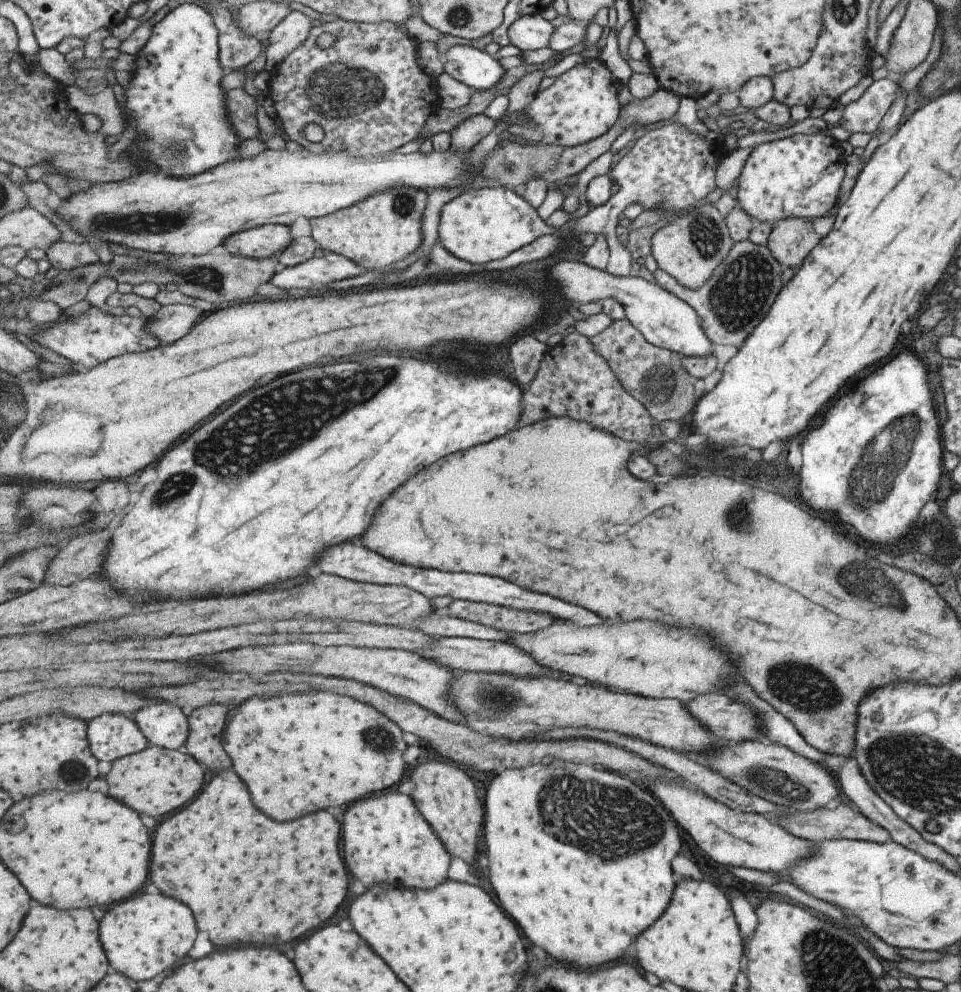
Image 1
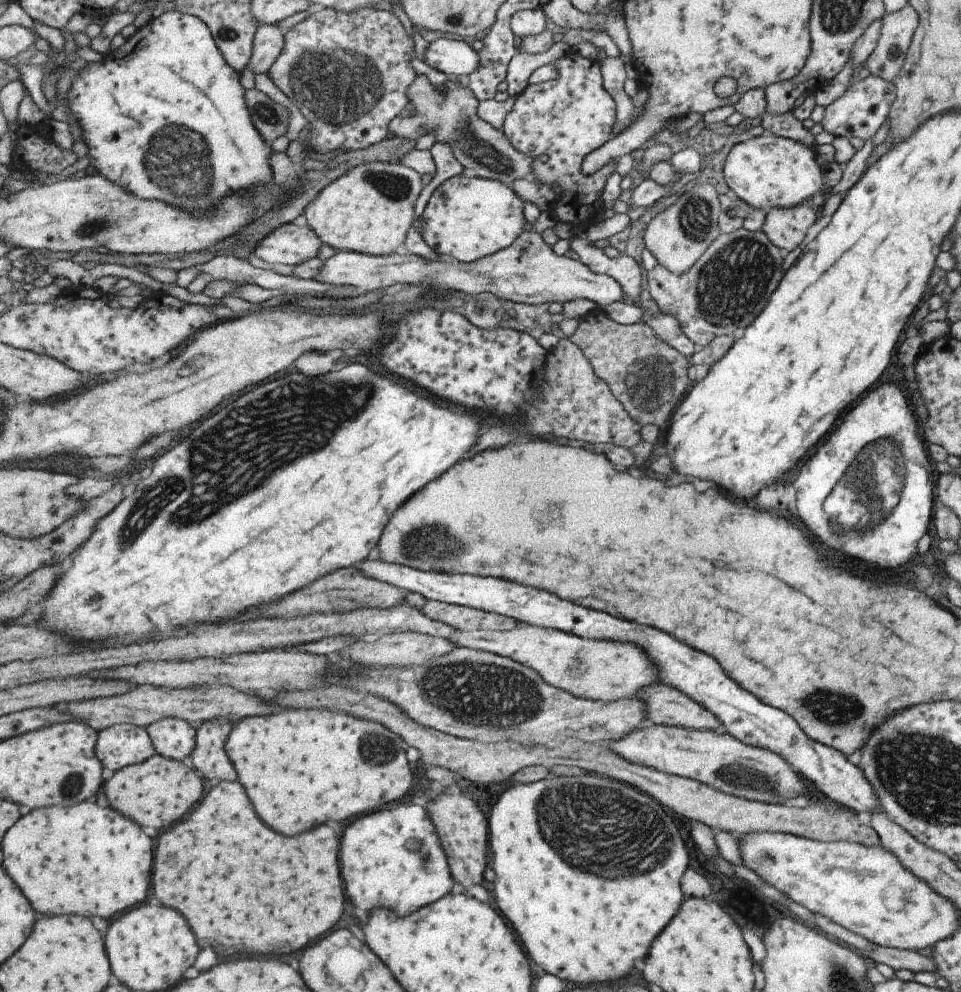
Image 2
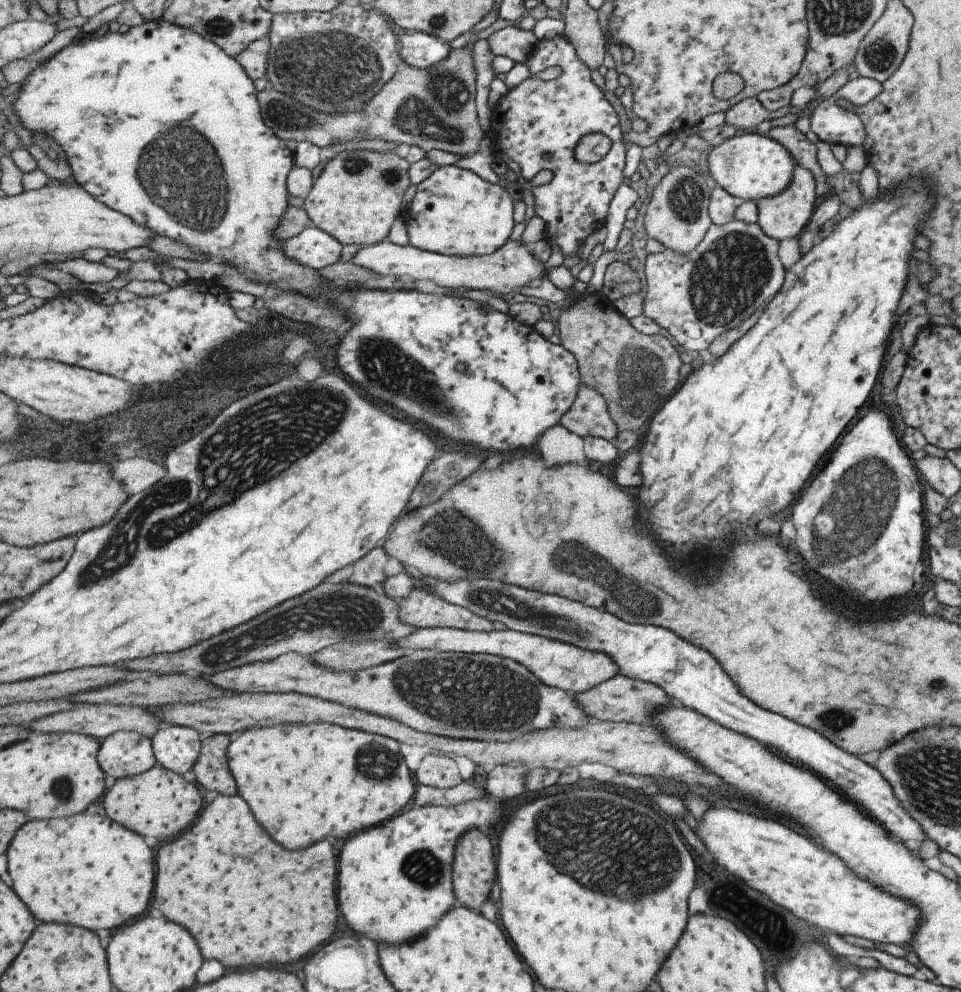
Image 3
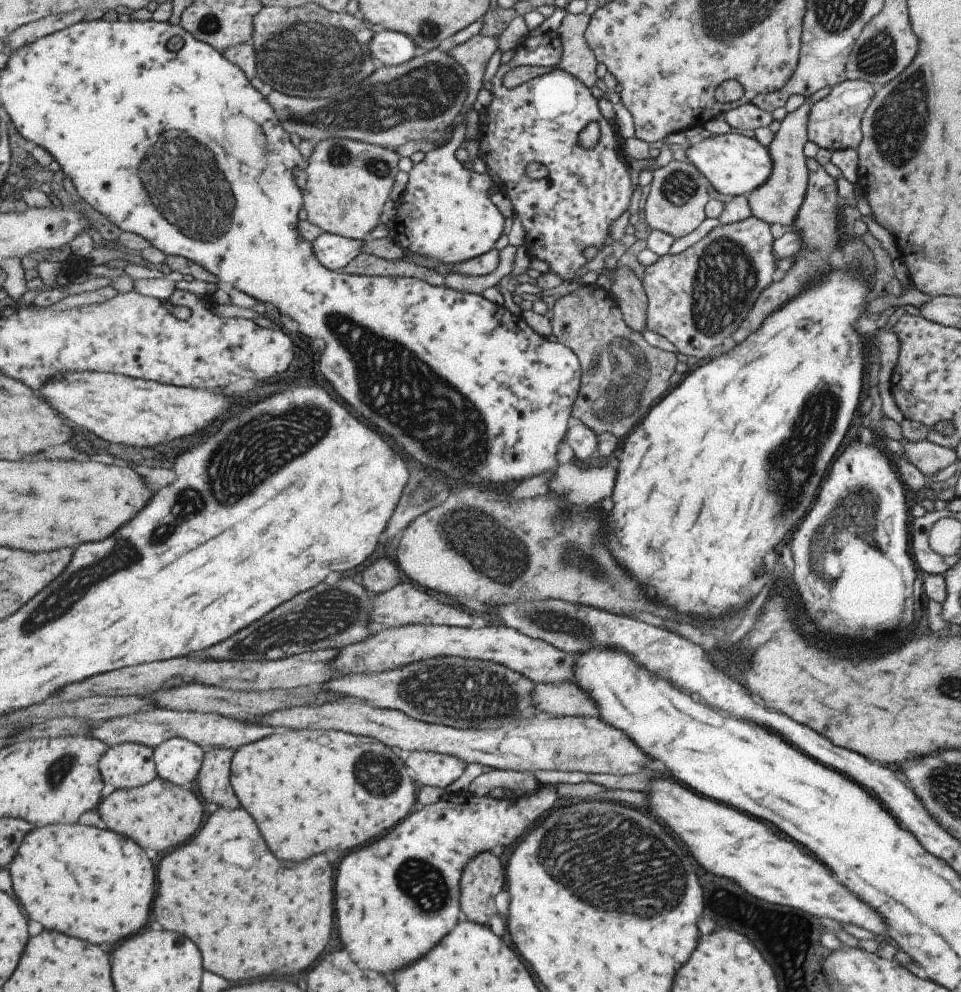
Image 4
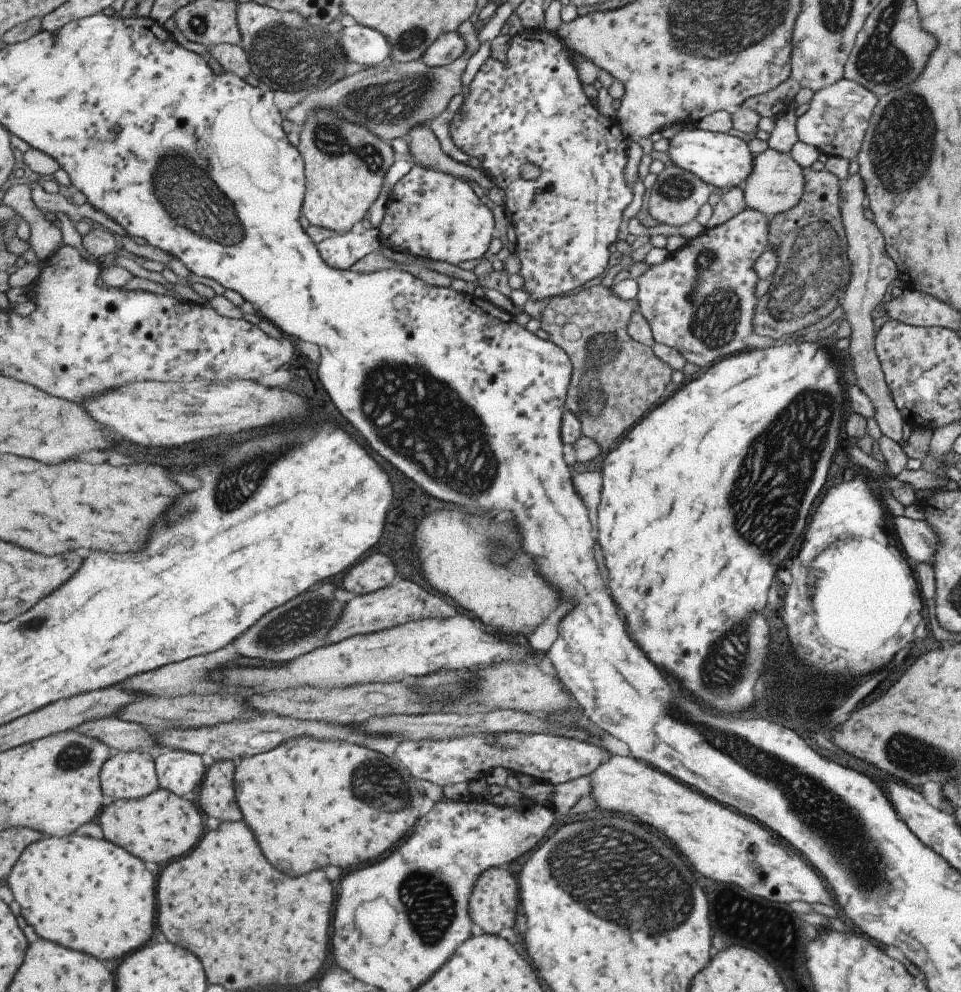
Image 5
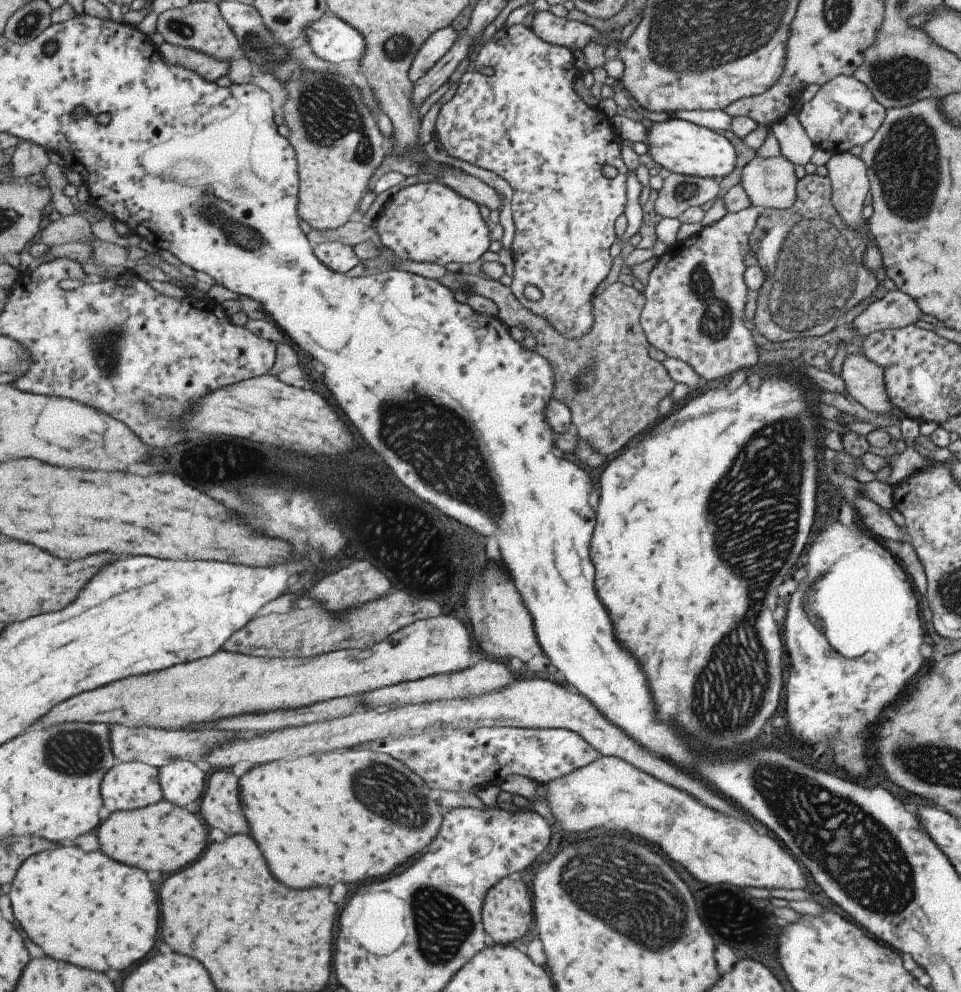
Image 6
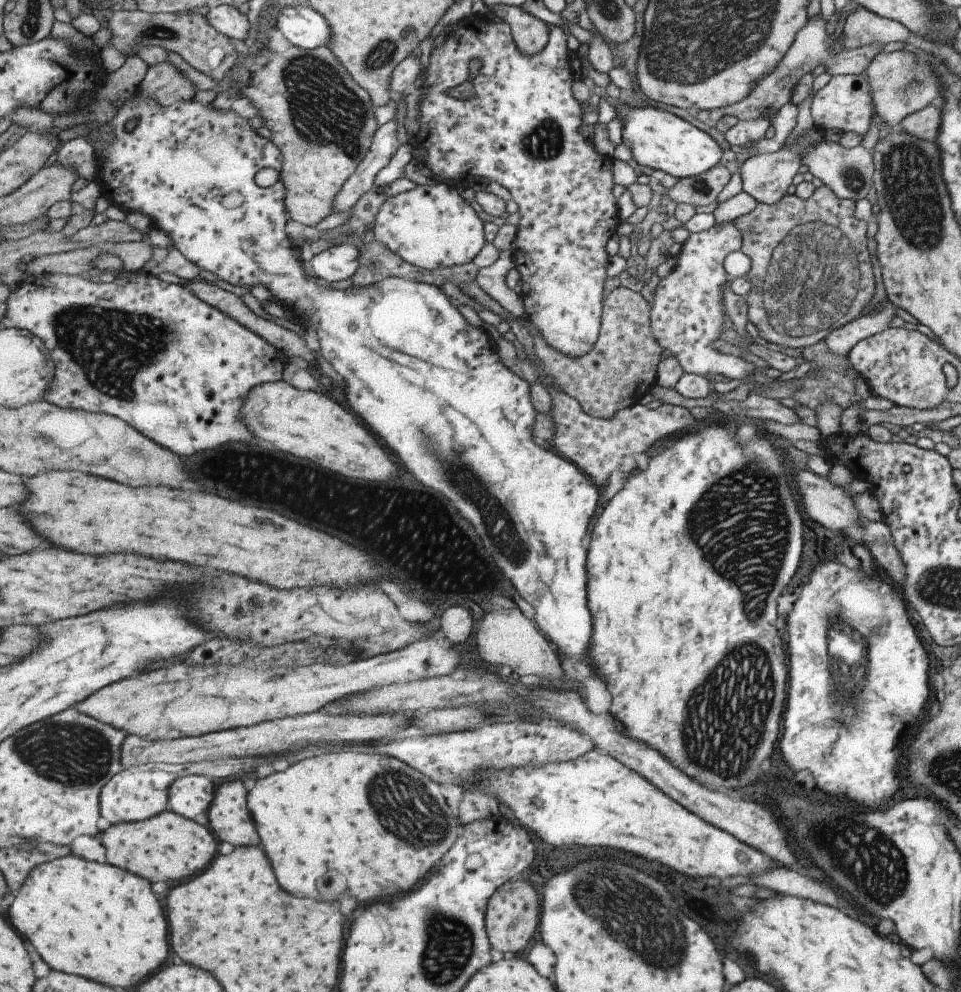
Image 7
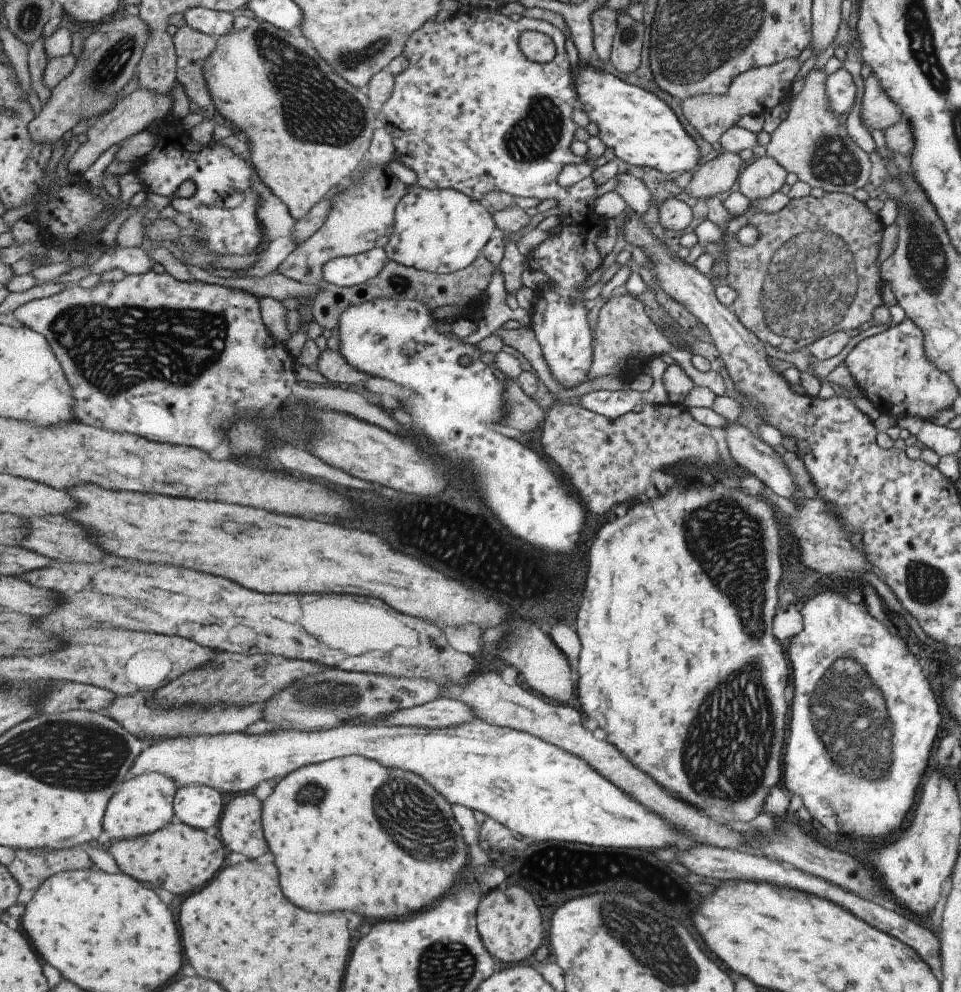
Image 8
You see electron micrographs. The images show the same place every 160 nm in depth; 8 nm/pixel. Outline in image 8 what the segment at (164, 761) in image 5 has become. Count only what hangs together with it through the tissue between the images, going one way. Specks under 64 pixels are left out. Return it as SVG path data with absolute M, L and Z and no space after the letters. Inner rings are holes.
M205 785L181 787L176 793L175 820L191 824L195 828L213 828L222 820L225 812L223 794L219 789Z

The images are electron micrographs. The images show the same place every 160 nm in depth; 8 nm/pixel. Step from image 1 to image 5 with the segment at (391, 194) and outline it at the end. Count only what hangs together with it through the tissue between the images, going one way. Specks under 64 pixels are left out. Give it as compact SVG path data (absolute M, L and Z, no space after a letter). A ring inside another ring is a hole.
M327 107L313 111L298 128L301 134L296 148L306 164L307 191L302 213L311 225L331 229L339 234L359 230L360 220L367 216L372 204L376 202L384 187L385 177L396 162L393 160L391 144L365 125L347 120Z

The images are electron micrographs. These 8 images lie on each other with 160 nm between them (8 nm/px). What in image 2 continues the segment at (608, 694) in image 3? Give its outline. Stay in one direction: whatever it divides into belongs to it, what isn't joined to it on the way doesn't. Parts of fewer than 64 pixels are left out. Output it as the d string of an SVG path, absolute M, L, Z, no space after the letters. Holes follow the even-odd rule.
M664 683L641 688L637 699L643 700L648 724L707 731L714 731L721 725L713 712L701 708L695 700Z

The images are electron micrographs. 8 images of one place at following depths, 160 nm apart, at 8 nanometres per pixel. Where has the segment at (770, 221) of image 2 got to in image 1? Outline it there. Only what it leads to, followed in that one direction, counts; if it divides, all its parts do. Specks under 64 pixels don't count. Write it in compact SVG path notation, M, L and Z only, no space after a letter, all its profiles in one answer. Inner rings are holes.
M785 218L772 224L767 236L766 248L777 264L783 268L795 268L807 256L807 252L819 242L819 236L813 232L811 222L801 218Z

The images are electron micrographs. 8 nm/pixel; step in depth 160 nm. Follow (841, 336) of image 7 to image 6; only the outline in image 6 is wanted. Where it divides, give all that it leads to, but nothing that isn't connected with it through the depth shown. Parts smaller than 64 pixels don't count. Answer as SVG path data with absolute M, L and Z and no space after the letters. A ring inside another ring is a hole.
M897 290L886 294L855 315L850 327L855 334L867 336L872 332L913 324L920 314L915 301Z

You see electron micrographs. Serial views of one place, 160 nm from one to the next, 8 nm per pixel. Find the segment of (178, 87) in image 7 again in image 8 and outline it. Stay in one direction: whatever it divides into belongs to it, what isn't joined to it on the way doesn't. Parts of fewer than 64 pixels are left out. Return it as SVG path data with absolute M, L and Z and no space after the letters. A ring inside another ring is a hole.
M145 89L136 90L129 93L123 100L120 100L116 106L108 113L101 115L95 120L94 125L91 128L85 130L87 134L87 142L81 144L77 149L77 152L72 156L68 163L69 174L73 174L74 177L79 177L83 172L89 170L89 166L95 164L95 160L107 150L111 148L113 144L119 144L121 140L137 134L142 130L147 130L148 126L157 119L166 118L171 110L171 100L169 96L161 95L160 93L154 93Z

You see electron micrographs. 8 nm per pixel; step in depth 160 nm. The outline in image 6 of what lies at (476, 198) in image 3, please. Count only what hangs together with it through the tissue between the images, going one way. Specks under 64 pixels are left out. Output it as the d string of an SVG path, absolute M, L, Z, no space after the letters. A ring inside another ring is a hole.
M439 180L417 183L399 190L392 201L381 210L374 225L382 238L382 243L398 257L415 262L434 262L441 266L447 266L451 262L473 264L490 250L492 243L491 231L487 222L483 220L476 201L464 197L456 189Z

